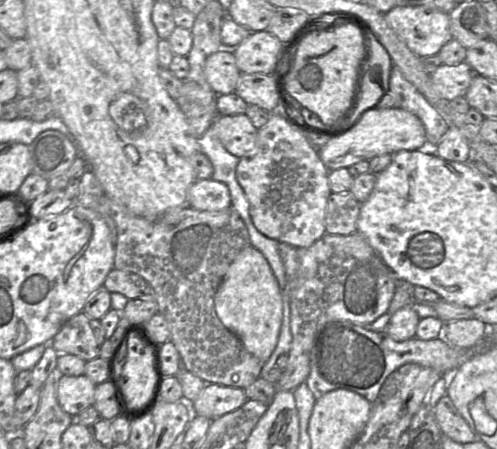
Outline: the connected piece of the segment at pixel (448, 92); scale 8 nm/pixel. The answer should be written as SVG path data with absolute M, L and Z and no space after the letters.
M465 61L456 65L444 65L431 74L432 83L443 98L453 100L465 96L475 71Z

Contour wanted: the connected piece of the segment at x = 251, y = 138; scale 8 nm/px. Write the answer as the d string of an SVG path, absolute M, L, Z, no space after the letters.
M246 114L217 116L210 127L226 151L239 159L255 149L258 130Z

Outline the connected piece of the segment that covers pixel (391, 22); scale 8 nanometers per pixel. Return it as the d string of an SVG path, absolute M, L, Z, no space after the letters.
M397 6L384 15L389 27L420 58L437 55L453 39L449 13L425 6Z

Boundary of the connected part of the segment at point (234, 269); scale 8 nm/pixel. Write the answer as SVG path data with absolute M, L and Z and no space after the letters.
M253 246L241 250L230 264L214 296L214 309L222 324L234 333L245 349L262 362L274 351L282 323L282 291L263 254Z

